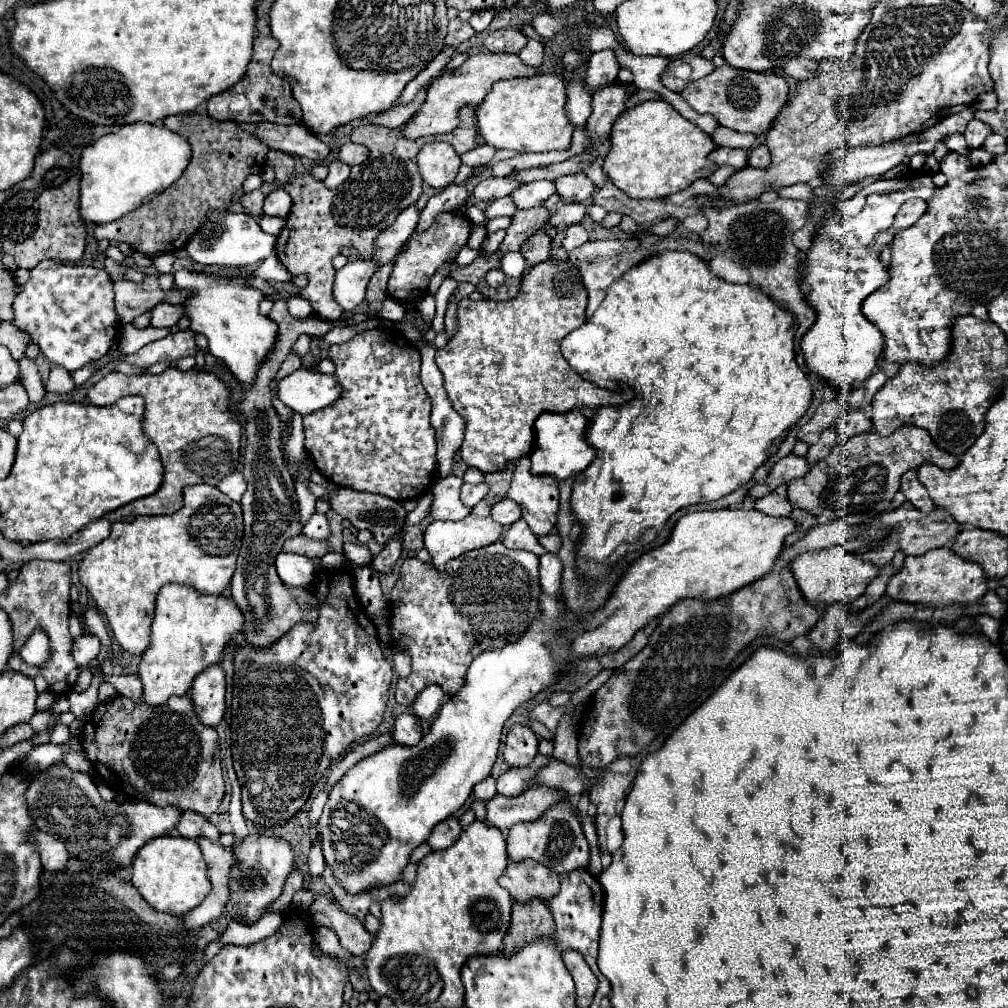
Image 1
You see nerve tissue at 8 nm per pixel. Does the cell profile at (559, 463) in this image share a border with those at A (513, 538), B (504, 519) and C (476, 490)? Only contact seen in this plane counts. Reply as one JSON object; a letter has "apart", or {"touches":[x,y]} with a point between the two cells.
{"A":"apart","B":"apart","C":"apart"}

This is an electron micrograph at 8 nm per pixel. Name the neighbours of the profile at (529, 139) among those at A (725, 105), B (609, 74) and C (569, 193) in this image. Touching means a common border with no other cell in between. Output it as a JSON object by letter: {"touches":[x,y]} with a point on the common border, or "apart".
{"A":"apart","B":"apart","C":"apart"}

